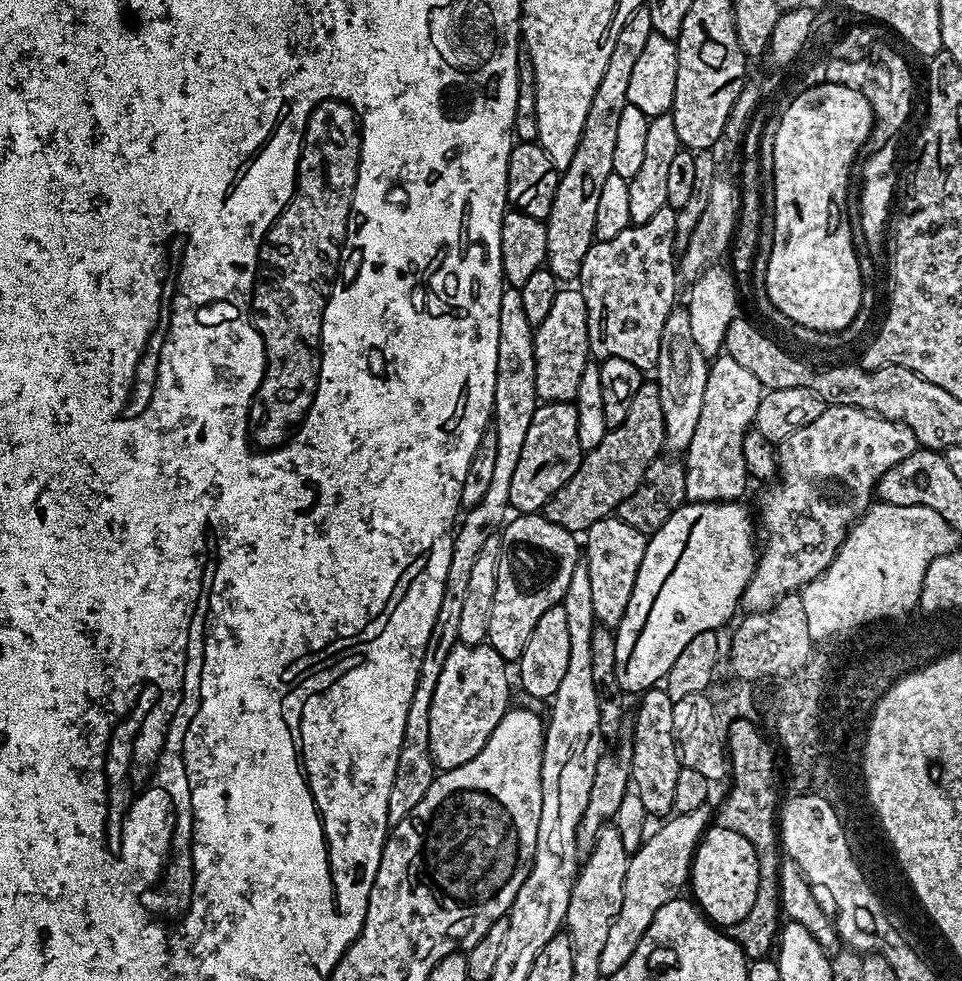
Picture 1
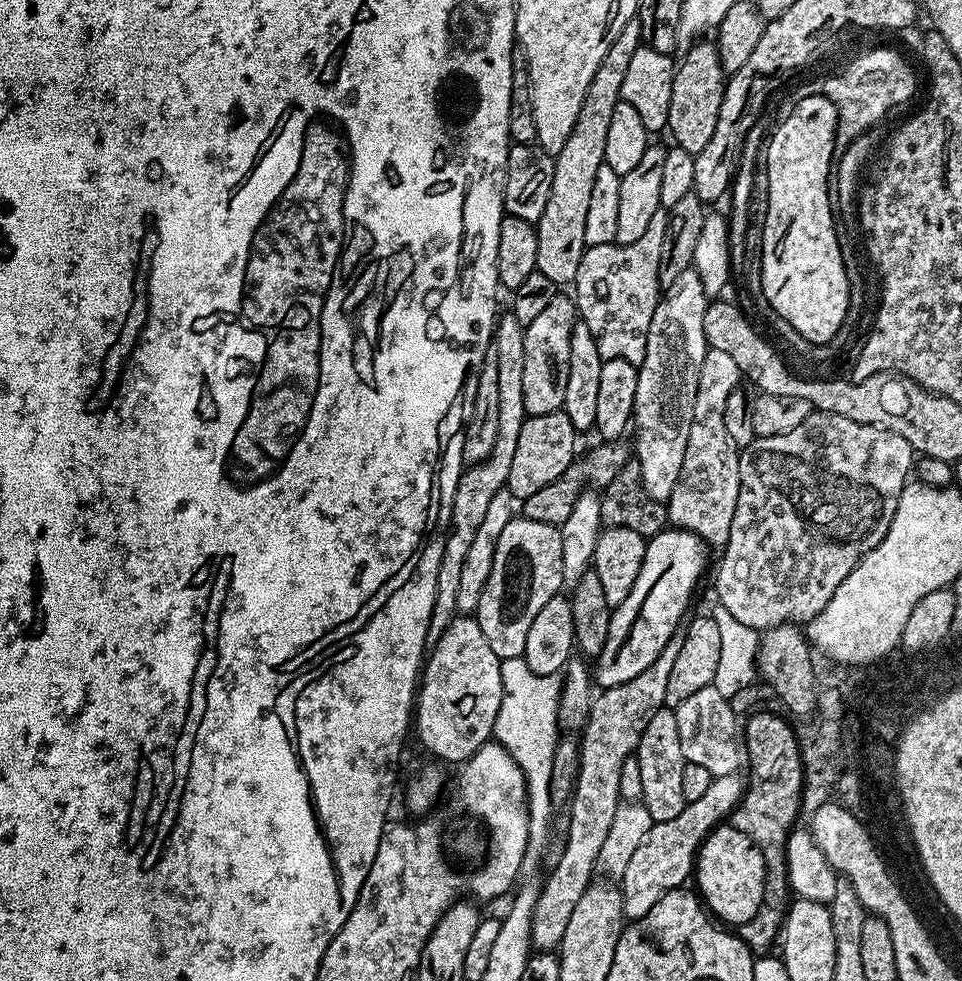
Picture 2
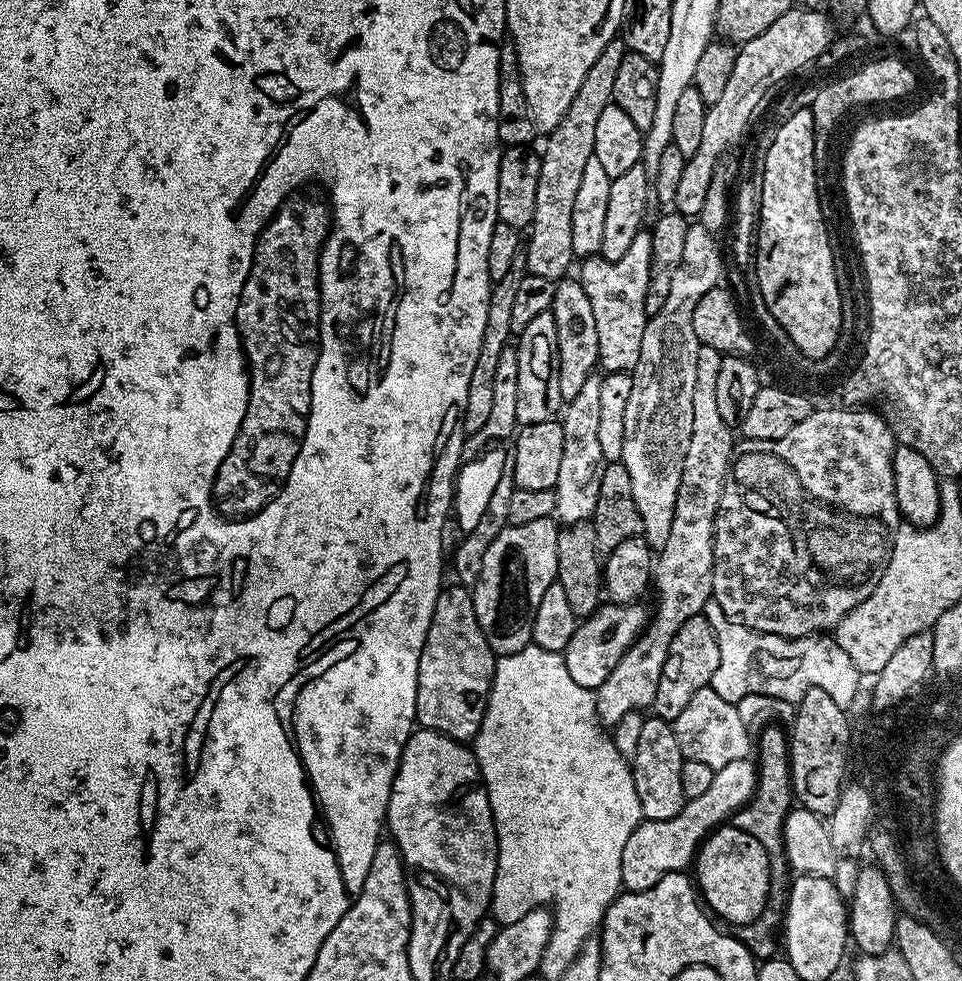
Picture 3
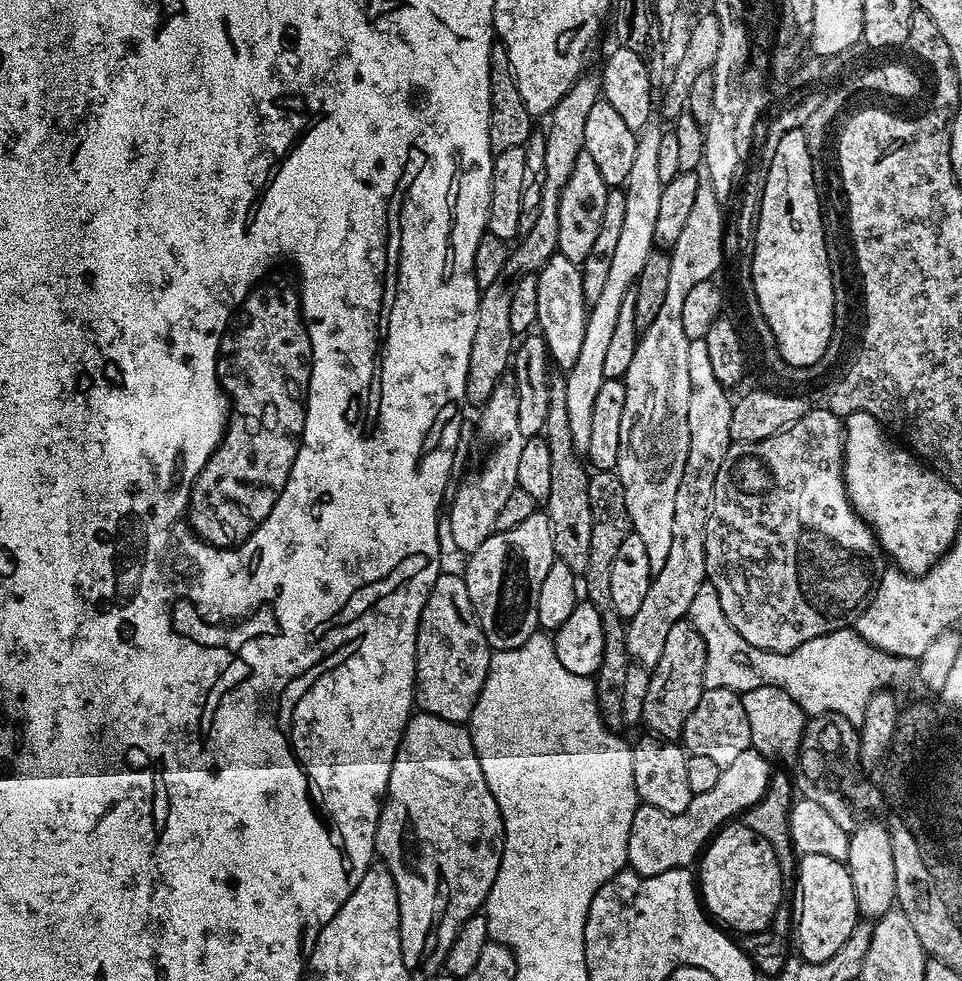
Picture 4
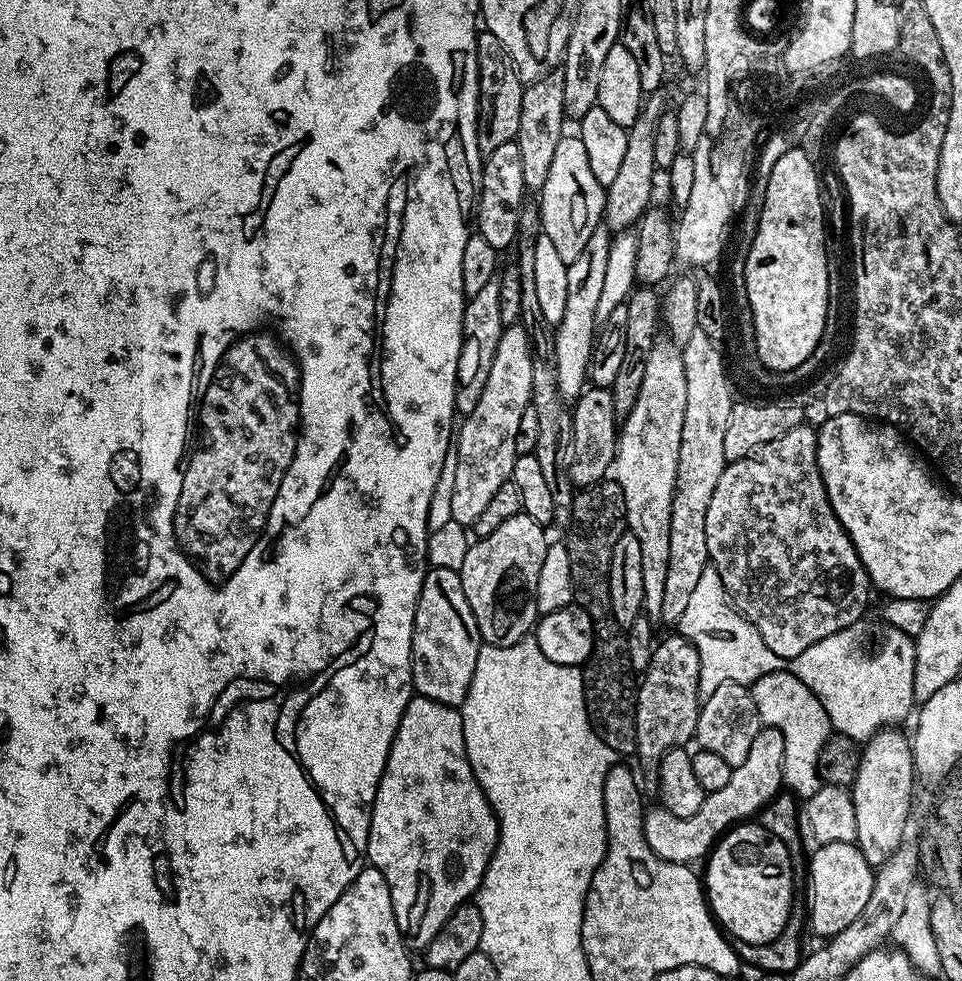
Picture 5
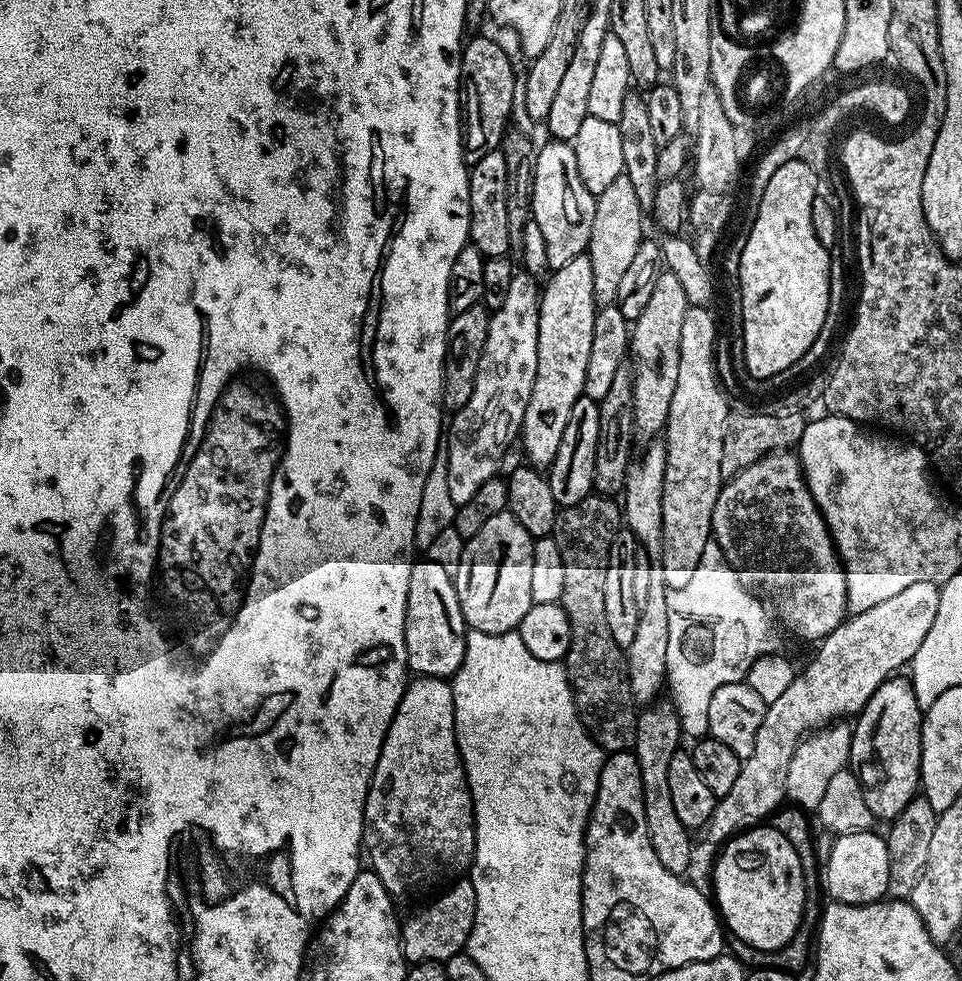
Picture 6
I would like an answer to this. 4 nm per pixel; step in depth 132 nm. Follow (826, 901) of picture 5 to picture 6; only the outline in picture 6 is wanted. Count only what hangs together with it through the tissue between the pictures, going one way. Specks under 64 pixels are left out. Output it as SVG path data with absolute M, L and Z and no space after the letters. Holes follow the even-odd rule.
M869 830L867 832L855 832L854 834L842 834L833 839L832 849L828 852L828 860L826 856L826 863L822 868L822 884L826 889L828 887L828 900L837 904L874 904L877 900L883 900L888 896L888 883L890 882L890 850L888 849L888 841L883 835L880 836L876 830Z

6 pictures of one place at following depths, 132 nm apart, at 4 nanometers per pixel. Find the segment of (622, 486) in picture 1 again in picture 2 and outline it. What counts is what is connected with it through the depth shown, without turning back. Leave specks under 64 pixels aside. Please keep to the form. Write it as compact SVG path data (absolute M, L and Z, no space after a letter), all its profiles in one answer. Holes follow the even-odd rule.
M623 439L610 440L597 443L597 448L592 448L588 453L581 455L573 460L571 466L566 469L554 482L542 486L542 490L537 490L535 494L530 494L530 498L522 501L523 519L530 522L546 522L557 526L566 522L570 518L570 510L574 510L574 502L585 490L596 489L603 490L610 482L614 482L621 475L620 472L630 464L630 448L624 445ZM584 456L584 457L583 457ZM593 484L593 485L592 485Z

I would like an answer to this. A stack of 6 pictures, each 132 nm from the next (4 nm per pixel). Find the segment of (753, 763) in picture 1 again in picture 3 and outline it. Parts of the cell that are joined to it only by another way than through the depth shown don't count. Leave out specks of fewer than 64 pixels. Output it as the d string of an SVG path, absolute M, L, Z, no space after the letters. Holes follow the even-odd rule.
M779 723L768 724L754 740L754 763L756 766L756 789L743 808L739 808L731 817L731 827L746 830L750 838L758 838L762 842L762 850L766 850L768 859L768 901L764 908L749 924L741 924L735 929L736 939L750 950L756 961L771 960L782 948L782 933L788 910L788 891L792 888L788 855L784 845L784 823L794 807L792 790L792 763L788 753L789 733L784 732Z

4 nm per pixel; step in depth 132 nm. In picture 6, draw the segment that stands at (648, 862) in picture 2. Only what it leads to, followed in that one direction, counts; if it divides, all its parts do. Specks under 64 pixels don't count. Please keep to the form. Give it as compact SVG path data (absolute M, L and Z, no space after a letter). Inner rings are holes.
M914 582L914 586L906 586L906 590L902 590L902 594L894 594L894 598L886 598L886 602L878 602L878 606L870 606L870 610L858 612L849 615L841 624L833 630L826 639L819 641L816 657L809 662L805 668L801 667L796 673L794 682L790 682L790 686L786 686L783 694L778 694L778 698L774 698L774 702L768 705L766 714L762 718L762 726L758 726L758 738L754 738L754 754L750 754L750 758L743 761L740 766L740 776L734 782L734 787L730 790L730 794L719 797L716 801L716 809L714 814L706 825L706 833L712 840L727 841L729 838L753 827L761 822L767 821L777 808L785 803L786 797L784 787L786 786L786 770L790 766L790 758L794 754L794 750L804 739L806 734L811 734L833 722L839 721L841 718L852 718L859 714L866 706L866 702L870 698L870 694L874 694L874 690L878 690L878 686L882 686L882 682L886 682L890 677L897 675L901 671L900 667L907 665L913 658L914 654L918 654L918 646L922 646L922 638L926 638L926 634L930 630L930 626L934 626L934 614L938 614L938 602L940 601L940 588L930 582Z

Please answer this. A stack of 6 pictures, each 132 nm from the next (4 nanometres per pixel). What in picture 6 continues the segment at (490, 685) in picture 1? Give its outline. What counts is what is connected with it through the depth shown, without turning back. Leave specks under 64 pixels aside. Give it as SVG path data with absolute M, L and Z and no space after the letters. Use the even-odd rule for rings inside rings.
M427 558L417 559L410 570L410 586L406 590L406 618L404 619L404 641L408 671L416 676L433 676L448 680L462 666L466 654L466 625L462 618L462 606L458 602L456 581L453 573Z

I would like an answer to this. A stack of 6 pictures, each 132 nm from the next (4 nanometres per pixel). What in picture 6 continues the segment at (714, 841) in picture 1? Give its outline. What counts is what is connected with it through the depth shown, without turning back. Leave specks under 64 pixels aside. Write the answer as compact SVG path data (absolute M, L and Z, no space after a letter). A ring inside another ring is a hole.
M753 826L721 848L716 860L714 904L723 927L758 950L778 950L797 939L796 931L804 920L804 899L810 890L804 884L802 862L798 862L794 846L776 828Z

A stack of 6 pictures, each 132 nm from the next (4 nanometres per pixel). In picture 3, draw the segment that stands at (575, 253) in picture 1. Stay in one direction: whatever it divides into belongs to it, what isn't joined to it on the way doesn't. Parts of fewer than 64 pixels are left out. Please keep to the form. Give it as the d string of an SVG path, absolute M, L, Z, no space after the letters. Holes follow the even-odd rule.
M617 38L606 42L602 54L594 66L586 73L570 110L562 114L562 122L553 132L547 133L548 140L540 152L542 174L538 174L538 194L534 198L534 218L530 225L532 237L526 240L526 268L531 275L538 278L550 278L557 282L569 275L568 267L574 263L570 241L570 213L574 210L574 197L578 195L578 181L582 179L582 170L590 162L594 150L594 126L602 110L612 103L614 78L618 75L618 66L625 54L623 39Z

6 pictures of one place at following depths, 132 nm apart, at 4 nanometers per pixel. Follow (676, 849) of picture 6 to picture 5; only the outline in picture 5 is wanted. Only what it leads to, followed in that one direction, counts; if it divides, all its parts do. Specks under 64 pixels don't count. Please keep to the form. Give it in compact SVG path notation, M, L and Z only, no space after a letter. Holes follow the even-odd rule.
M679 634L668 636L657 643L652 650L649 668L638 680L636 689L636 750L635 755L641 756L649 766L655 765L672 748L687 745L695 737L698 726L698 714L702 697L700 694L700 663L698 652L686 637Z

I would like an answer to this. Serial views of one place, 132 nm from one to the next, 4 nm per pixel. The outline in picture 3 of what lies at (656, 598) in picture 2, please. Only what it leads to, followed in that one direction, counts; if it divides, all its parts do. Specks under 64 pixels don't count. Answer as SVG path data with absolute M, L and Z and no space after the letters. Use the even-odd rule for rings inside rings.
M611 602L601 603L594 614L583 617L577 623L574 630L574 638L564 647L563 657L566 662L566 670L570 670L570 678L578 682L578 686L586 686L595 690L606 682L610 670L618 666L622 654L630 650L630 646L638 639L644 631L648 622L649 609L643 608L643 603L635 604L613 604Z

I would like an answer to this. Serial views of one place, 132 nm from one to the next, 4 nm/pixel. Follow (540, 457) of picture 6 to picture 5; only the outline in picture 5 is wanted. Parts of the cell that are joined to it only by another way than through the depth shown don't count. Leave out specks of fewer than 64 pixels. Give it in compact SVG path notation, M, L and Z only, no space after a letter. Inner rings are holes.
M601 226L590 234L582 254L574 258L566 274L566 311L562 322L554 326L555 361L558 362L558 390L568 402L575 401L584 391L588 379L588 363L592 358L592 348L597 338L598 298L602 294L602 282L606 275L606 258L610 254L613 233Z

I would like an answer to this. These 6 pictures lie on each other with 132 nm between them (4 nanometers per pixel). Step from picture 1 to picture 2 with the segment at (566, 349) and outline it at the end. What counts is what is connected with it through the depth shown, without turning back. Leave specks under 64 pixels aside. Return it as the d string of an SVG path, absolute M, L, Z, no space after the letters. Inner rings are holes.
M557 294L549 303L538 313L538 318L530 322L524 329L526 338L526 366L522 369L522 402L526 402L528 416L538 414L550 414L559 412L564 407L566 398L566 378L570 374L570 334L578 322L576 302L571 295Z

